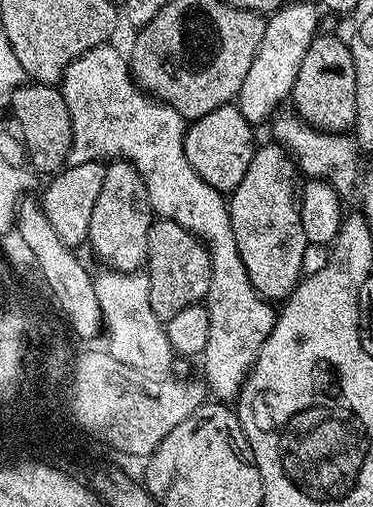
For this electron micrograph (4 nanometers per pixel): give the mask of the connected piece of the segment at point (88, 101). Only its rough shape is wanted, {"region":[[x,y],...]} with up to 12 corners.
{"region":[[105,44],[62,79],[73,163],[135,167],[159,218],[208,247],[203,381],[234,400],[276,323],[187,119]]}

